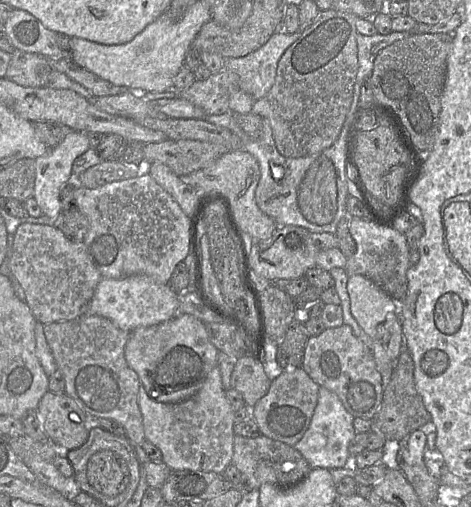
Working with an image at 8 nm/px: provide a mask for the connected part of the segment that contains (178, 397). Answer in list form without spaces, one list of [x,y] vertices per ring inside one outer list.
[[[178,314],[150,327],[129,333],[125,359],[136,372],[147,394],[160,403],[178,403],[194,396],[212,369],[218,366],[219,350],[209,341],[206,324],[189,314]]]

